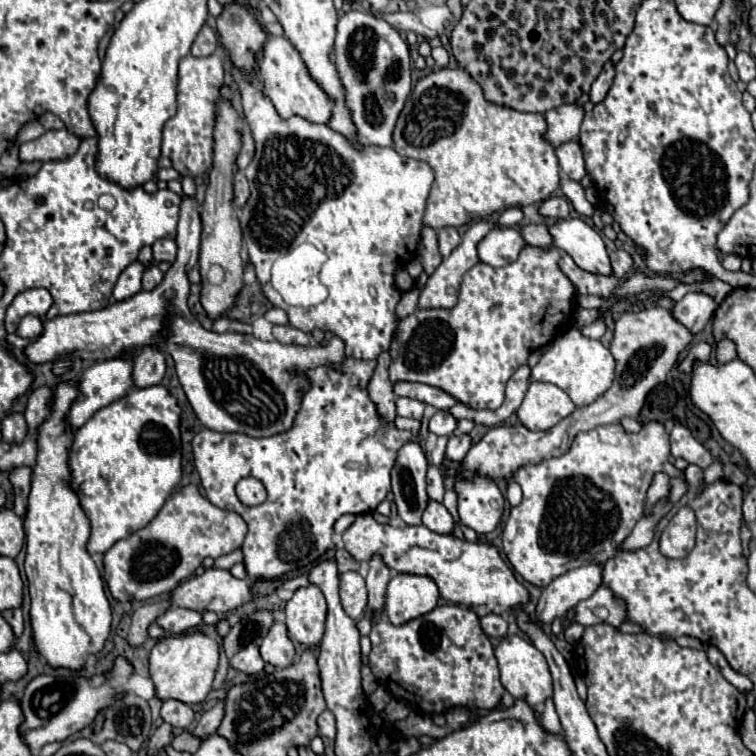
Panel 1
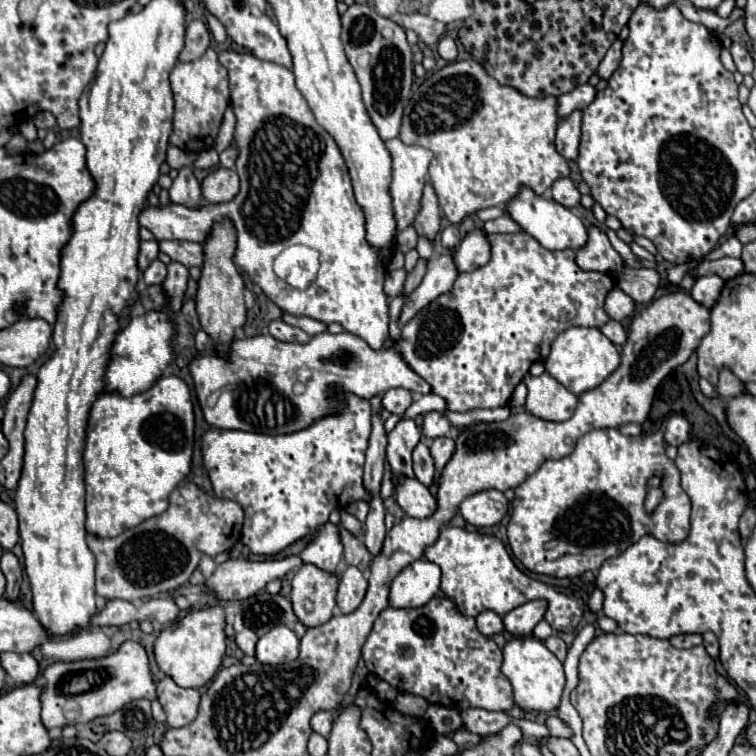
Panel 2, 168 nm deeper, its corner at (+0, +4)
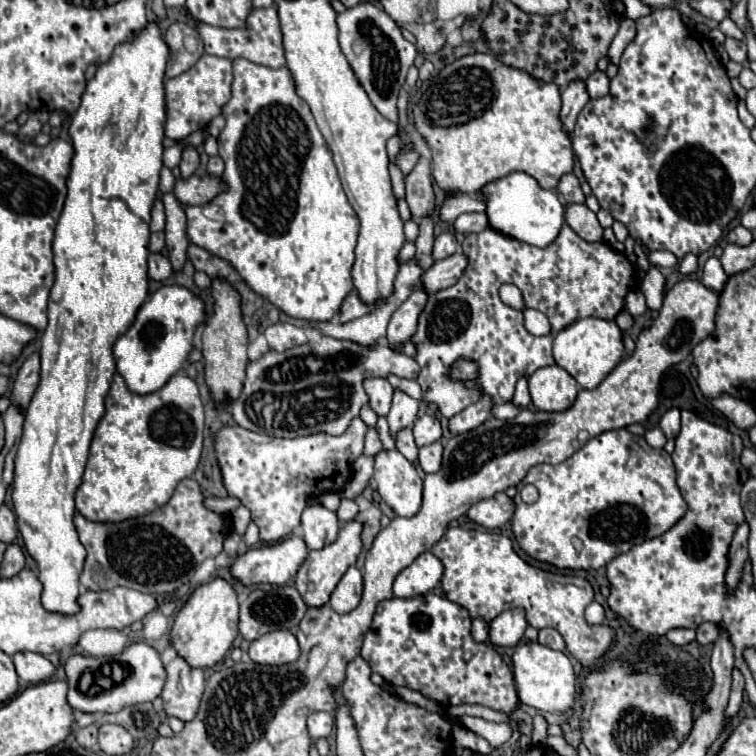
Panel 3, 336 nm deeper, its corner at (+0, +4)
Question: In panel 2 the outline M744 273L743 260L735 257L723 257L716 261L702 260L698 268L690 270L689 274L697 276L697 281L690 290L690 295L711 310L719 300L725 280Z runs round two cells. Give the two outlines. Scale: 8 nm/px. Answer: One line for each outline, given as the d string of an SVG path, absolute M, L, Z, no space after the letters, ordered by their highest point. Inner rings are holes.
M723 257L716 261L702 260L698 268L690 270L689 274L693 276L704 277L704 275L719 275L723 280L729 280L744 273L743 260L735 257Z
M711 274L704 275L704 277L698 276L696 283L690 290L690 295L697 303L705 305L705 307L711 310L711 307L719 300L724 283L725 280L721 279L719 275Z

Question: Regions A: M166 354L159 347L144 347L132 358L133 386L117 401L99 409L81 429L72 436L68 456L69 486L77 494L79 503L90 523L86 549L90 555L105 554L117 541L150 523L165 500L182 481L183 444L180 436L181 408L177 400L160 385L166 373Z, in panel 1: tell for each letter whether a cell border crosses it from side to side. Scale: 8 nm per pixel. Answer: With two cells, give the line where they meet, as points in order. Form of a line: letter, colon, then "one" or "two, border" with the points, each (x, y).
A: two, border (159, 385), (153, 384), (144, 388), (132, 388)

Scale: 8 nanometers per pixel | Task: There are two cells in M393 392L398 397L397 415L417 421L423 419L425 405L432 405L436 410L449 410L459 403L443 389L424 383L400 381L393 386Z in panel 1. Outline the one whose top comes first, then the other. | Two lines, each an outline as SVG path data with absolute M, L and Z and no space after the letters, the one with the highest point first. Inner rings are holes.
M400 381L393 386L393 392L397 397L410 397L426 405L432 405L436 410L449 410L459 403L443 389L424 383Z
M398 397L396 399L396 412L398 416L421 421L425 405L426 403L410 397Z

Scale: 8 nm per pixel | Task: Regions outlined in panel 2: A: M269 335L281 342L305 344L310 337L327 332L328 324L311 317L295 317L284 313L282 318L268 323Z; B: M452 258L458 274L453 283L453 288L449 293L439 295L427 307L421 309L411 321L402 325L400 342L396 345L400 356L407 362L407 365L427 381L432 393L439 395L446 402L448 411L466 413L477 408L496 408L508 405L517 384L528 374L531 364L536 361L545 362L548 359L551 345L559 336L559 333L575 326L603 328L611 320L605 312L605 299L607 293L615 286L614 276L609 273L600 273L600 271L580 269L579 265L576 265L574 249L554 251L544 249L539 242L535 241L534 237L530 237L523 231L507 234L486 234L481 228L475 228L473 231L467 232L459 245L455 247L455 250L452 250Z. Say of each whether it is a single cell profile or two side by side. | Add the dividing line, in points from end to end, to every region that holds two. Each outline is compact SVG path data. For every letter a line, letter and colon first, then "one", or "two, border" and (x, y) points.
A: two, border (281, 319), (302, 328), (310, 336)
B: two, border (486, 234), (489, 246), (488, 261), (473, 270), (458, 274)

